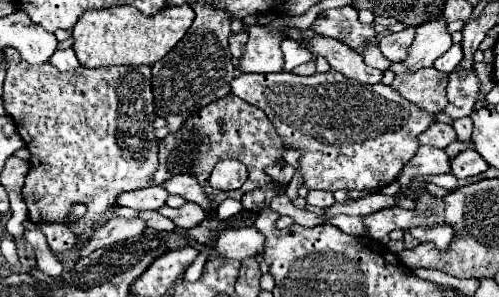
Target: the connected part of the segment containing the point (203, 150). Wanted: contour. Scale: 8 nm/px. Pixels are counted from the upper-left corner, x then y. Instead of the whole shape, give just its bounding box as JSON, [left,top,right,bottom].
[183,94,287,216]

